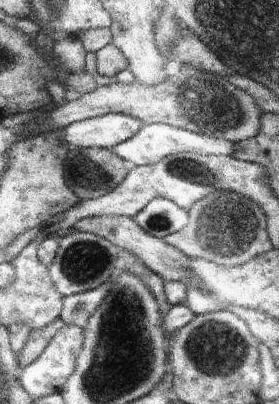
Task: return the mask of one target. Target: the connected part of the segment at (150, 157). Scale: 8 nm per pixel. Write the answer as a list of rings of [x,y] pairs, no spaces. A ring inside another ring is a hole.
[[[150,123],[142,125],[141,129],[131,139],[116,145],[113,148],[121,159],[129,162],[132,166],[151,165],[161,161],[163,158],[175,155],[176,153],[193,152],[198,154],[221,154],[221,156],[231,156],[233,154],[233,144],[223,140],[223,138],[213,138],[205,136],[204,133],[193,133],[186,129],[162,123]]]

